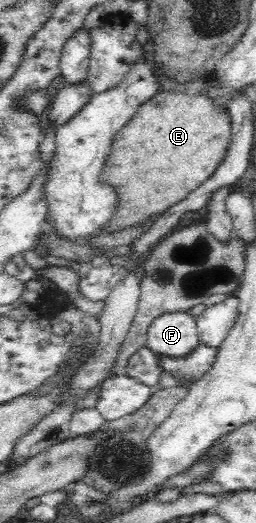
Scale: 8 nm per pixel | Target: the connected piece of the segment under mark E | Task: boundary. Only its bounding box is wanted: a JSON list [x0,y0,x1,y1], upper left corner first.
[100,88,232,230]

